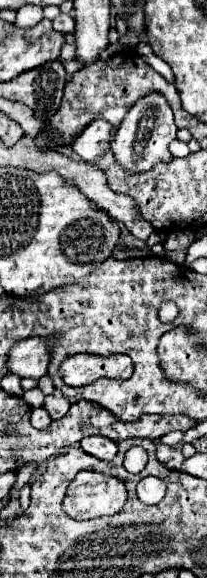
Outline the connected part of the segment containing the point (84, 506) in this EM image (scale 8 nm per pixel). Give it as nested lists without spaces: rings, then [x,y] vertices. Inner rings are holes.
[[[80,471],[64,497],[64,513],[72,519],[94,519],[118,513],[126,503],[126,487],[120,479]]]

